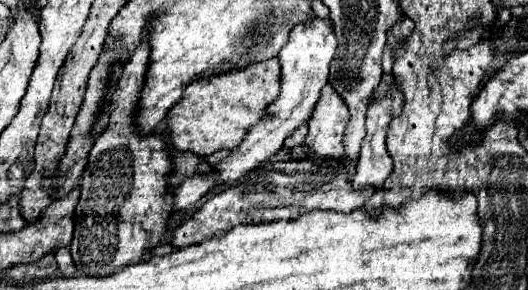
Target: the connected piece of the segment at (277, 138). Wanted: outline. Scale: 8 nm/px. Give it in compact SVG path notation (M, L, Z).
M312 19L304 25L296 25L290 31L290 41L282 47L278 61L280 61L280 95L278 99L268 107L268 115L256 125L248 129L248 135L242 139L242 143L230 151L228 157L218 161L212 169L212 173L200 177L194 175L190 179L184 179L180 185L172 187L172 211L188 211L200 201L212 187L222 185L222 183L232 183L246 175L248 171L256 169L260 163L268 161L284 143L288 135L292 135L302 123L310 119L312 107L316 99L320 97L322 87L328 83L328 71L330 71L330 61L334 59L336 51L336 37L332 33L332 23L330 19Z

